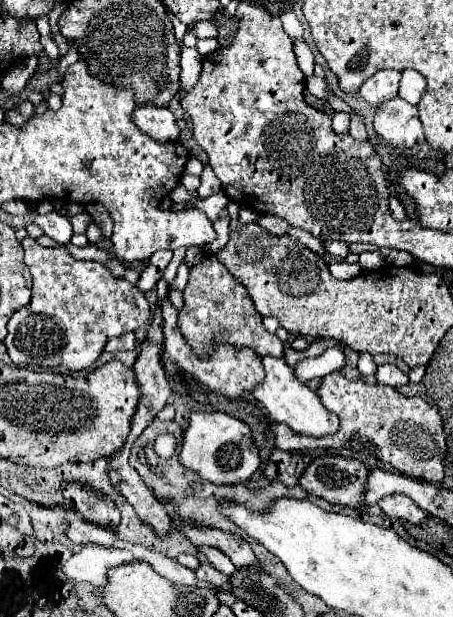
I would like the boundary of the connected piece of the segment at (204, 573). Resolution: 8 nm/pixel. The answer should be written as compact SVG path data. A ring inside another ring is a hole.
M204 562L204 564L200 564L200 566L196 568L196 578L214 584L218 590L220 590L222 584L226 584L226 580L228 580L228 576L224 576L222 572L218 572L218 570L216 570L212 564L208 564L208 562Z

